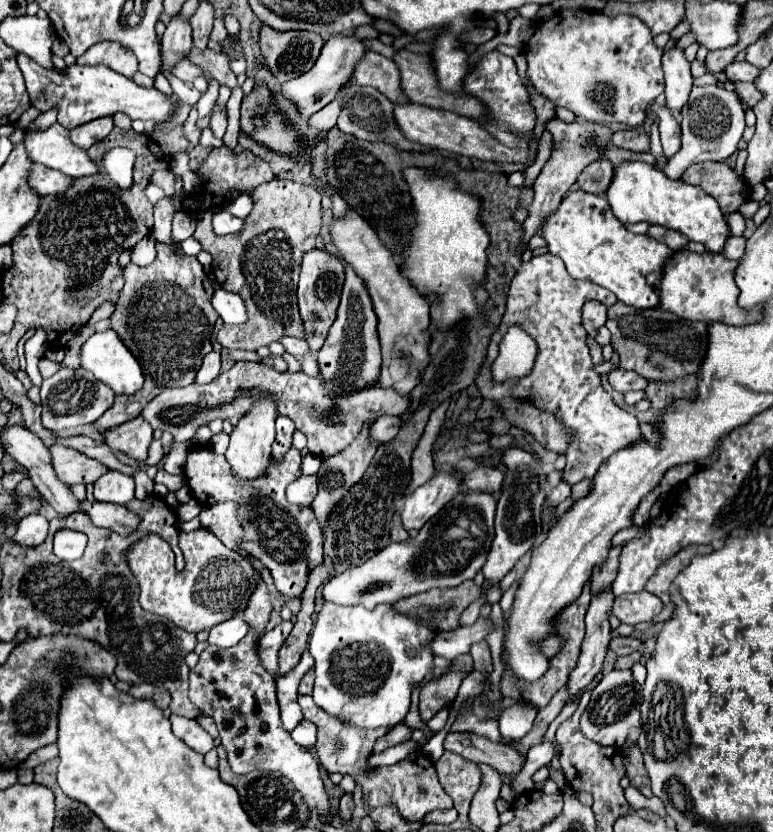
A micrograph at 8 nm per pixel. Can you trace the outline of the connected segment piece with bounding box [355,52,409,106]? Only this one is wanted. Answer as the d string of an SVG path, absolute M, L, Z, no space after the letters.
M369 52L363 58L363 62L357 64L355 78L357 78L357 84L361 84L361 86L377 88L395 106L409 104L409 98L401 90L401 76L399 76L397 64L377 52Z

